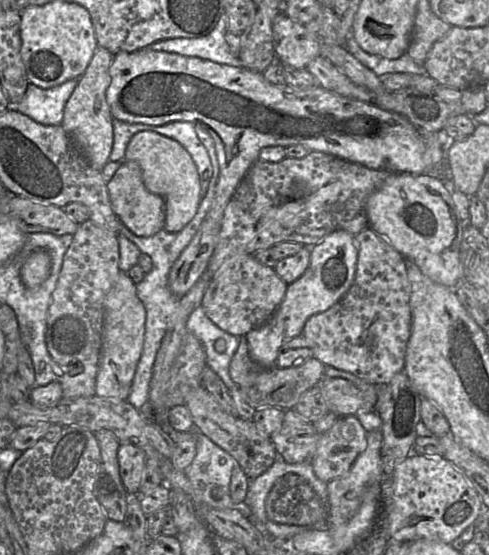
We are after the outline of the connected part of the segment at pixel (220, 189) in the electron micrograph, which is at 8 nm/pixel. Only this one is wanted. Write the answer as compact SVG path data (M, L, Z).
M145 48L114 55L109 74L111 81L106 98L115 120L151 126L186 121L207 129L215 143L220 169L212 206L191 243L175 261L168 274L169 289L178 298L186 295L207 270L221 230L226 206L246 173L259 160L259 153L263 147L288 147L300 144L310 151L327 153L370 169L429 174L424 161L424 138L404 116L382 109L373 103L342 96L318 84L306 89L288 84L276 86L265 80L261 73L243 67Z

